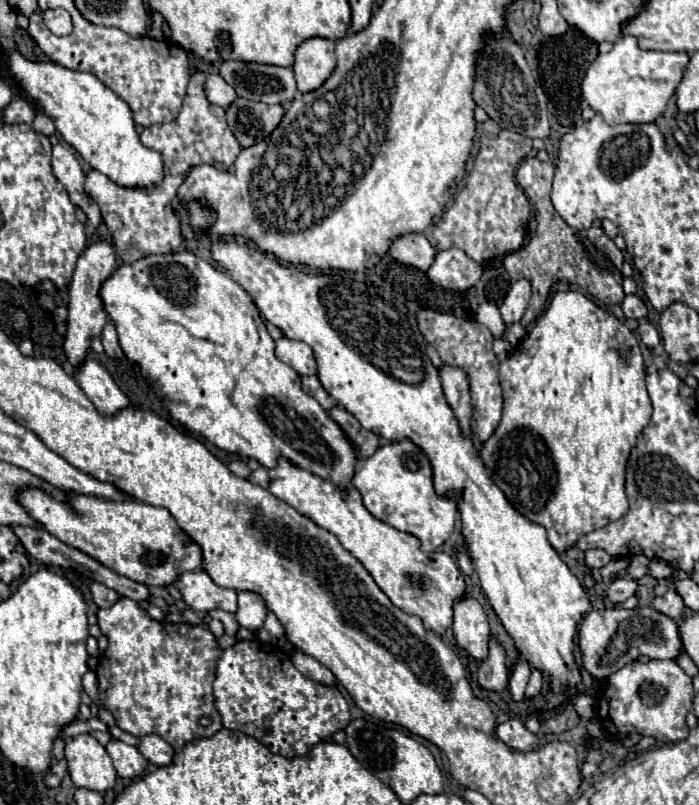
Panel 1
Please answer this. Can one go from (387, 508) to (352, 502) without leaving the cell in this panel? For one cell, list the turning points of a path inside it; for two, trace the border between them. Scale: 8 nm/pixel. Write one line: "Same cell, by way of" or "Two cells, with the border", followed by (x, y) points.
Two cells, with the border (351, 485), (358, 489), (358, 492), (362, 495), (366, 510), (374, 518), (402, 532)

